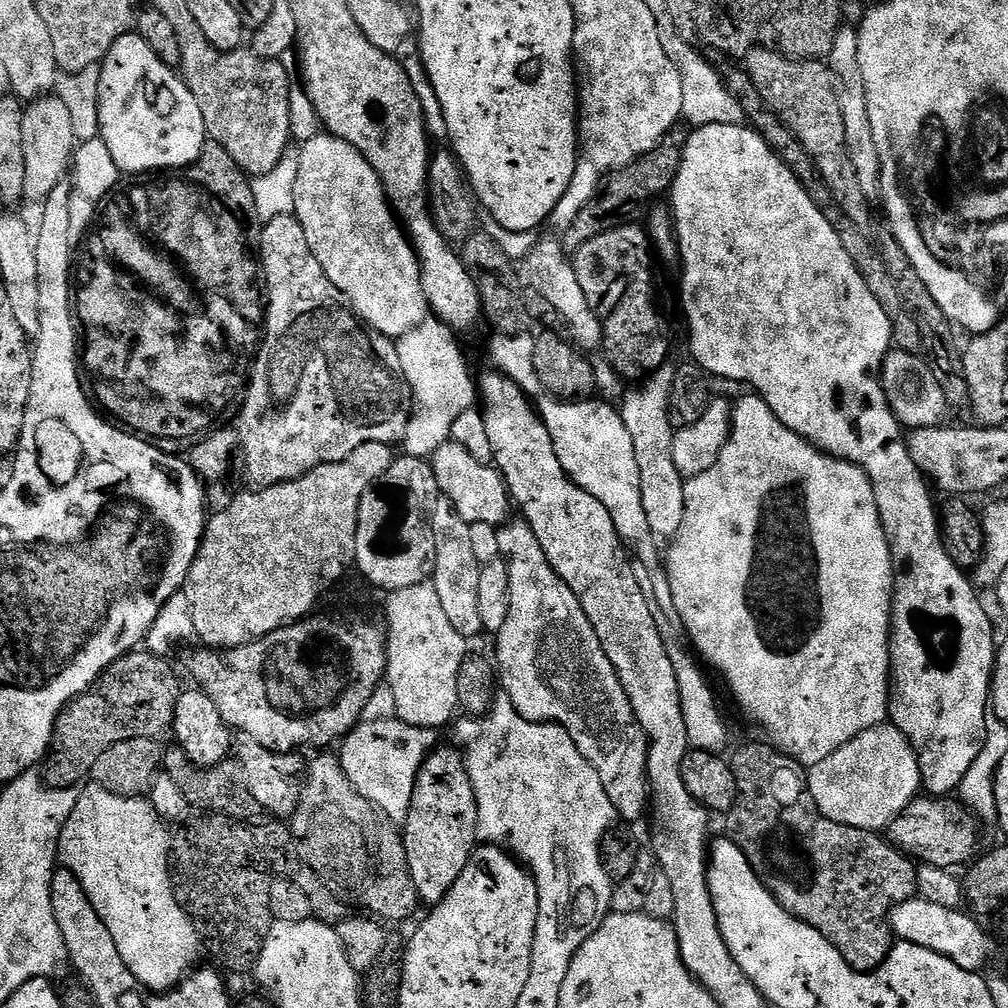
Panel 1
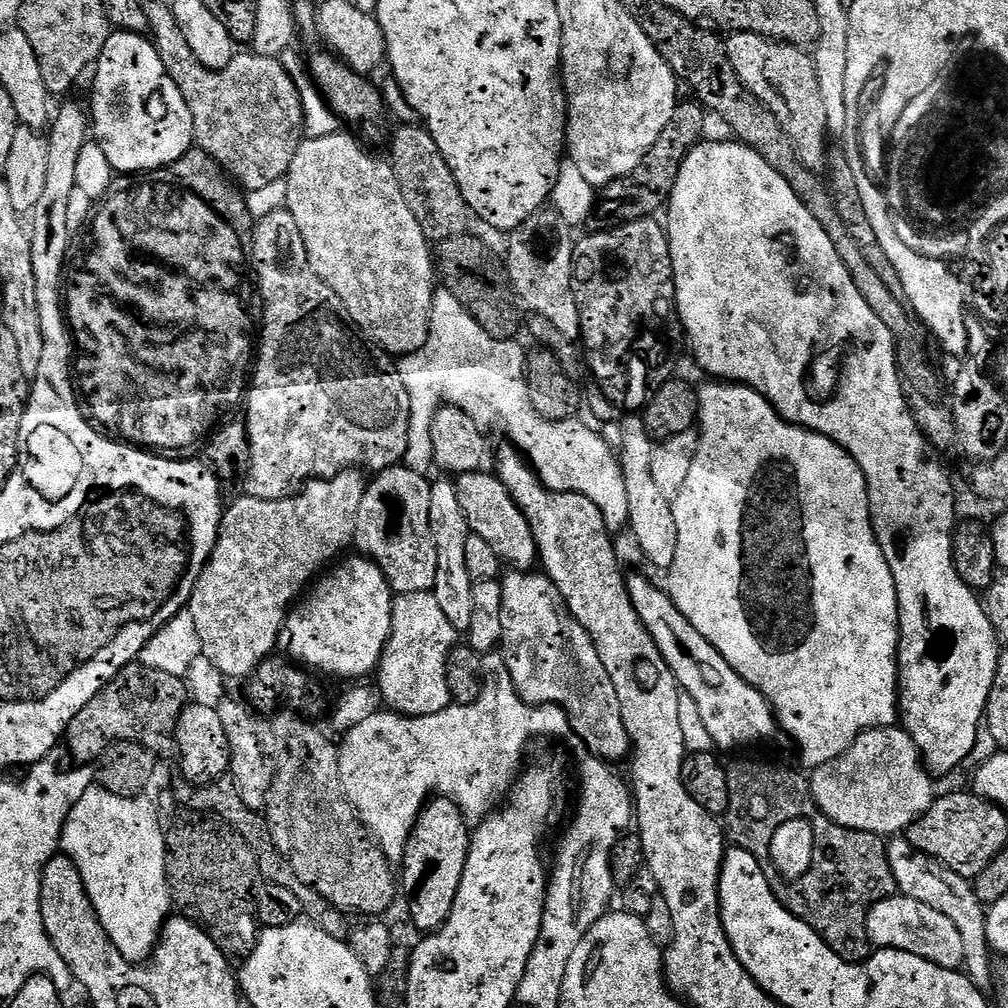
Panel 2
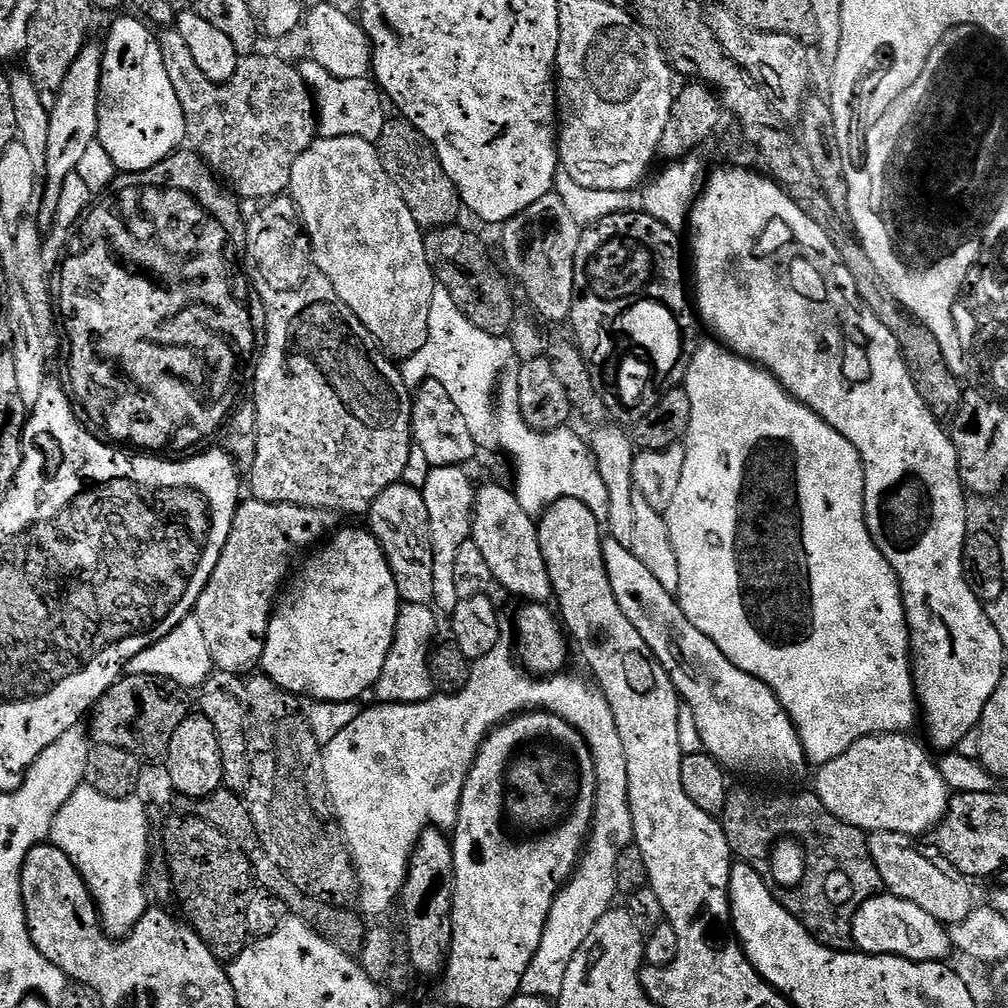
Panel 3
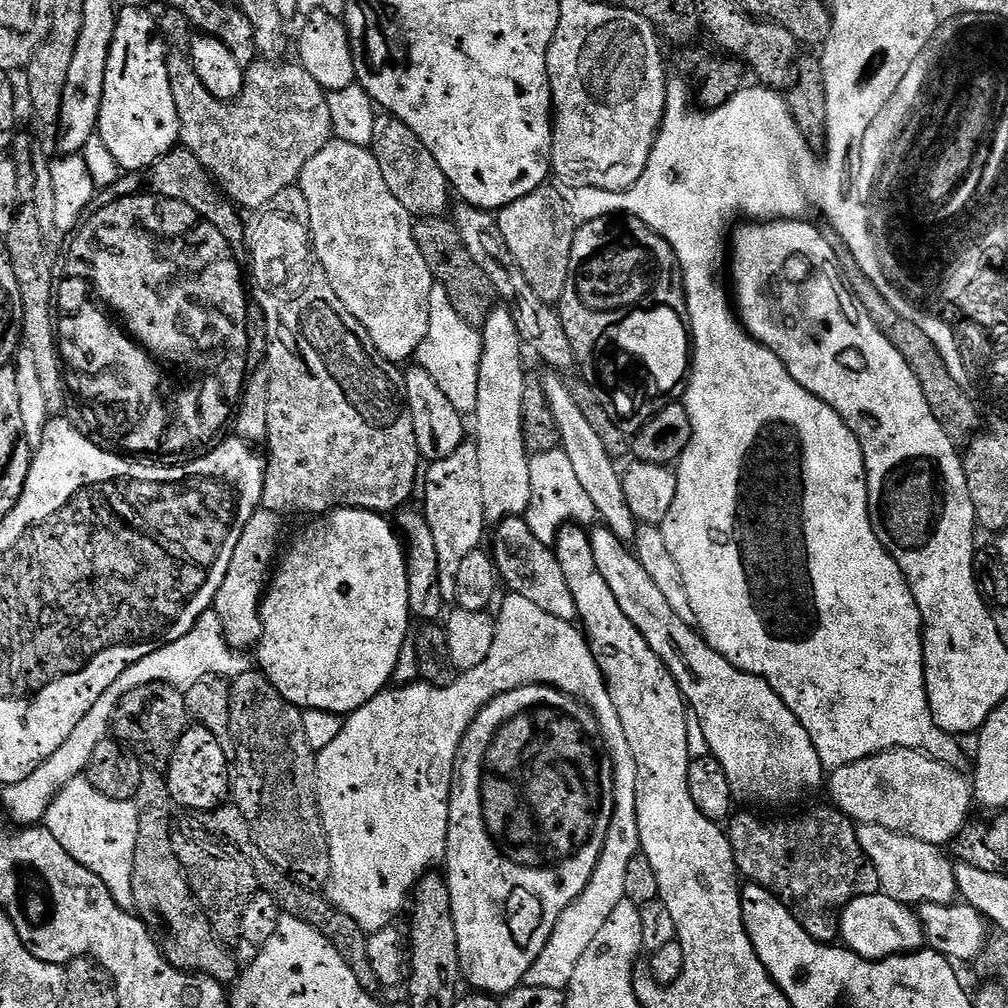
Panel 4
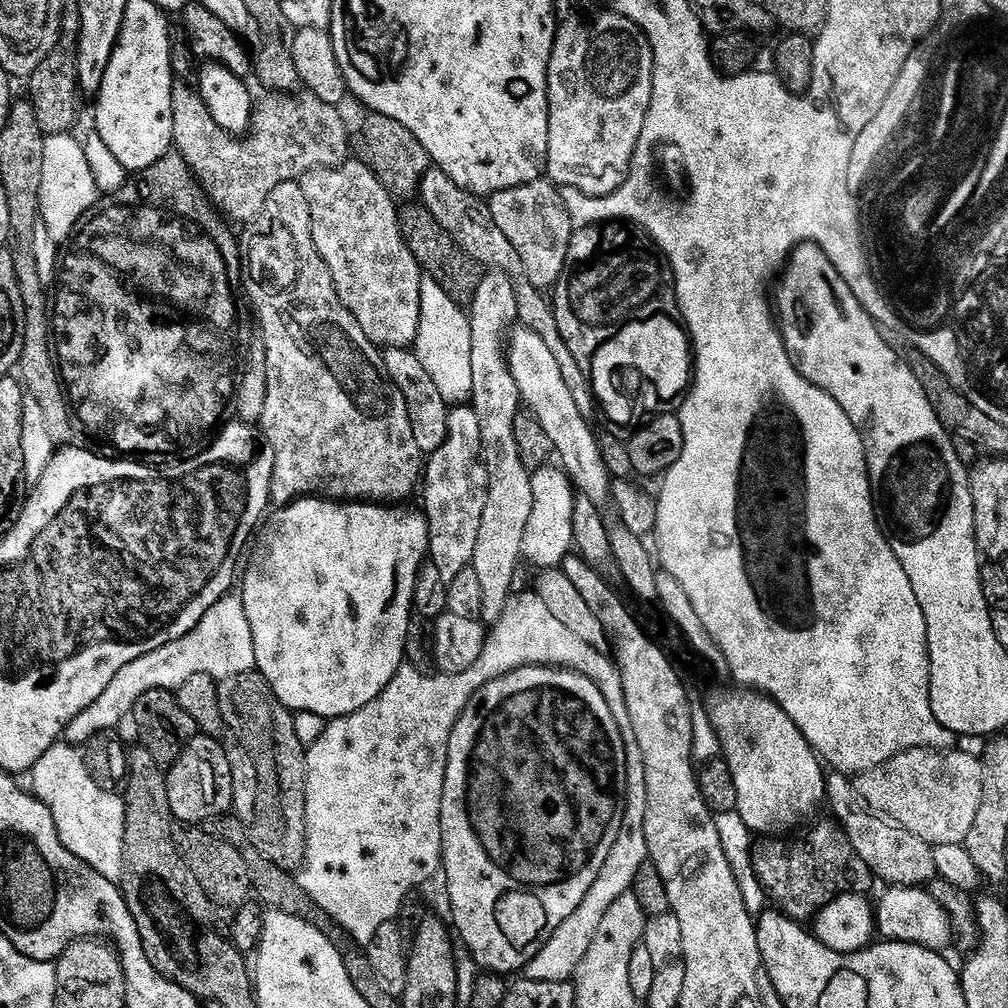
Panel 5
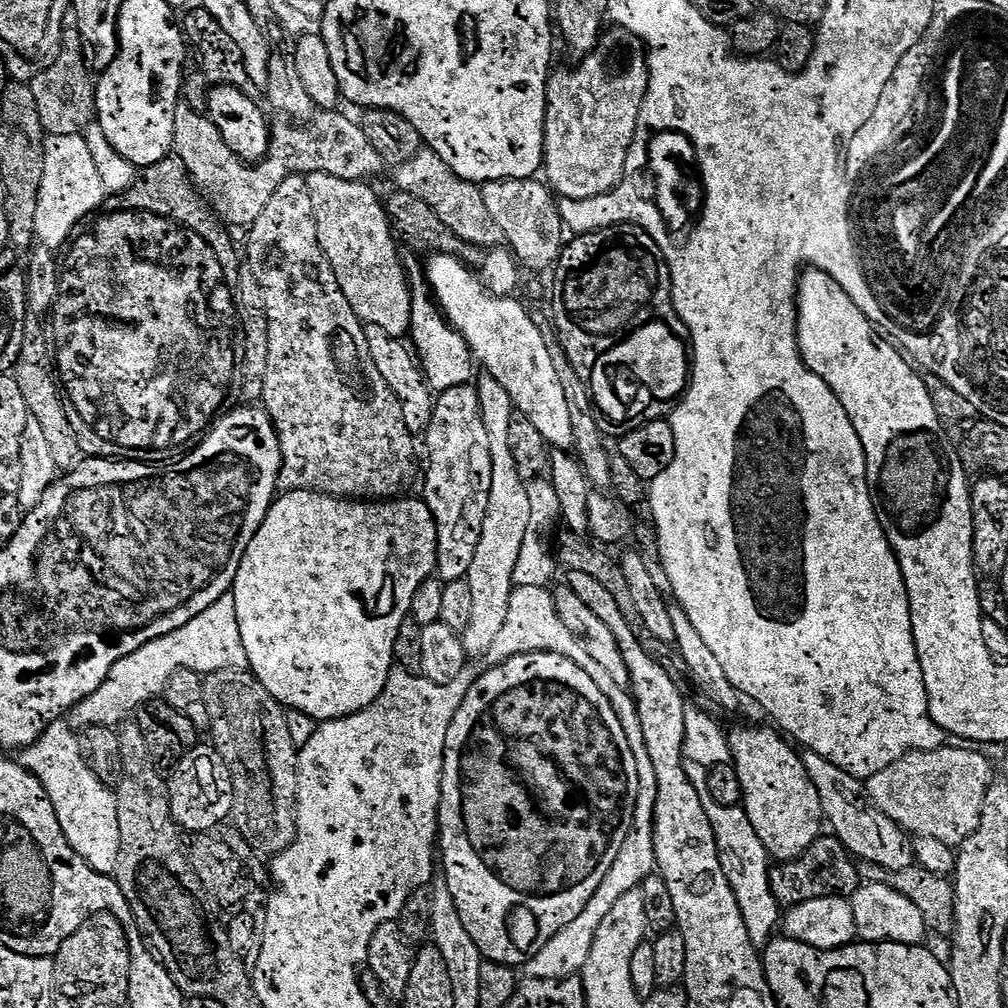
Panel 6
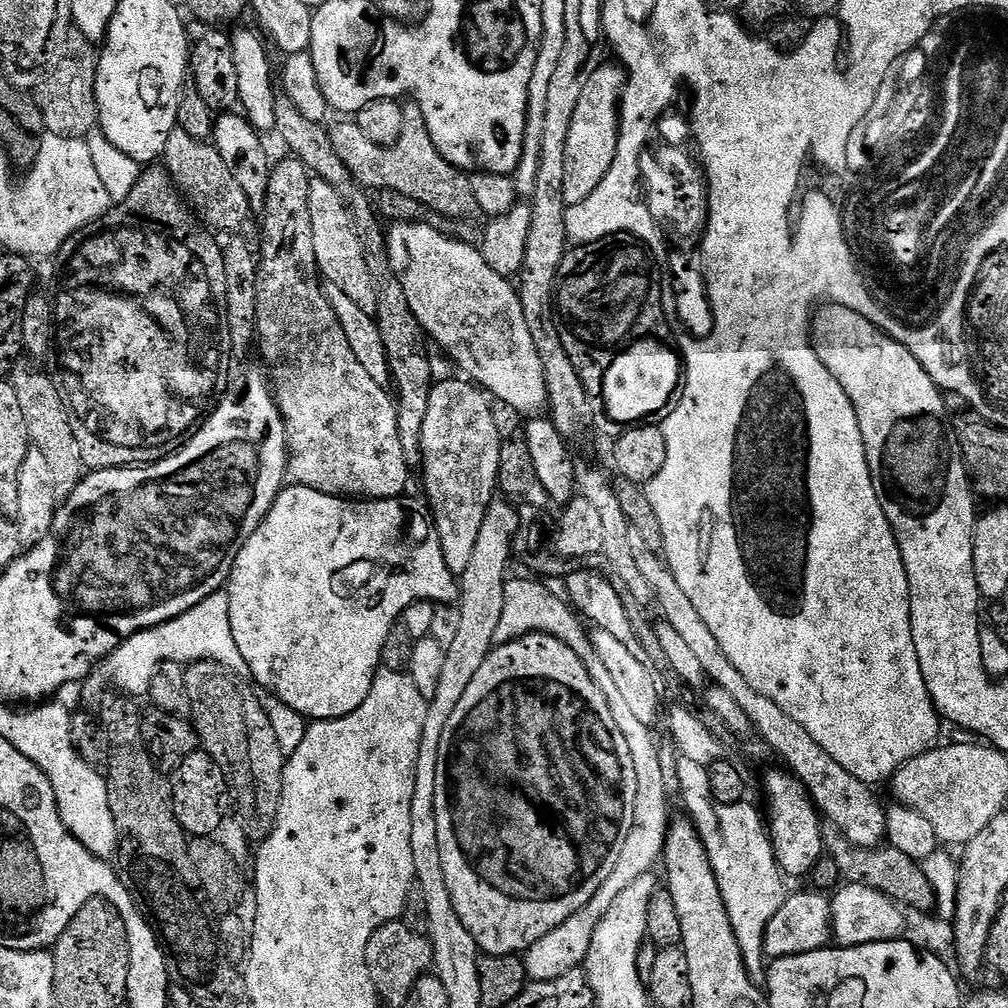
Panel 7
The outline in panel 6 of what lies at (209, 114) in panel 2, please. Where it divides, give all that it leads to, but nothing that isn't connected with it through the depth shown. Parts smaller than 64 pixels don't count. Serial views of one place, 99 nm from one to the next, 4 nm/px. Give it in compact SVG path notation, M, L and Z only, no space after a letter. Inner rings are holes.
M180 103L176 107L174 114L174 142L172 143L174 154L182 158L186 170L192 176L192 183L196 185L201 196L206 198L206 203L217 217L225 225L233 229L247 229L266 210L266 202L274 198L274 190L286 182L286 178L291 176L304 176L309 172L321 172L330 174L334 178L346 178L347 180L371 181L371 176L376 176L380 171L386 168L384 160L374 150L372 143L366 138L363 127L356 124L348 116L343 116L340 110L335 111L317 111L311 120L304 123L280 122L280 124L271 129L271 140L269 142L268 152L259 163L245 163L233 154L223 141L222 134L207 115L195 113L185 103Z

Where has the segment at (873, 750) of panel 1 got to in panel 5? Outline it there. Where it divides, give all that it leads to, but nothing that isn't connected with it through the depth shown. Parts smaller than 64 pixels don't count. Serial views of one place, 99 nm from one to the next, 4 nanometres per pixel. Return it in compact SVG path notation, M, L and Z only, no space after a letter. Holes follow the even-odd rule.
M915 748L857 775L854 787L871 811L922 838L922 842L933 846L963 844L982 802L982 766L977 757L958 750L934 752L931 748Z

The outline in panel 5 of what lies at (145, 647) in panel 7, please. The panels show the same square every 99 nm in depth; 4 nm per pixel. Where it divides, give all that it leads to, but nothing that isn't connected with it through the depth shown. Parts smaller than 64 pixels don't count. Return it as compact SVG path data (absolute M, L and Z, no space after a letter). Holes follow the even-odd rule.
M236 594L223 596L214 602L214 606L210 606L210 610L206 610L190 634L174 642L166 642L166 646L150 654L142 654L142 658L134 658L130 666L122 666L122 670L114 674L110 686L106 686L106 690L102 690L102 694L98 694L98 698L70 722L63 739L73 746L83 746L99 732L119 729L120 720L129 719L138 698L155 688L178 689L182 682L187 682L194 674L210 674L219 682L227 676L246 674L255 668L254 634L250 634L244 601Z

